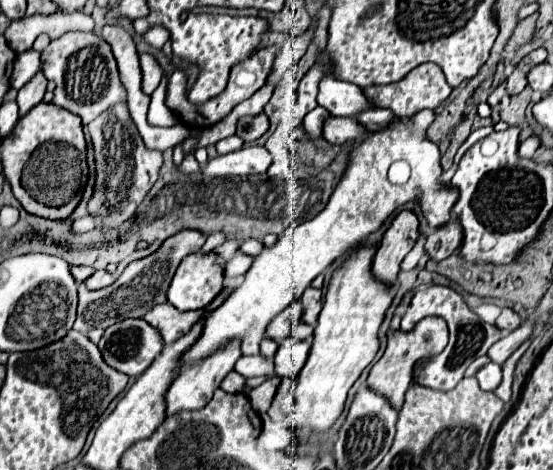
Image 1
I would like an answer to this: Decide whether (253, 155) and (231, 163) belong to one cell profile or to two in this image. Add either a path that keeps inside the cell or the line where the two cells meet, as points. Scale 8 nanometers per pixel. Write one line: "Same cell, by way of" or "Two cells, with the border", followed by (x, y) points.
Same cell, by way of (241, 157)

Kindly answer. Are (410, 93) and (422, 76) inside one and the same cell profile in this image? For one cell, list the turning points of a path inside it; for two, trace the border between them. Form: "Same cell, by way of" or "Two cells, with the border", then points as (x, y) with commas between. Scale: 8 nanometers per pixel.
Same cell, by way of (419, 85)

